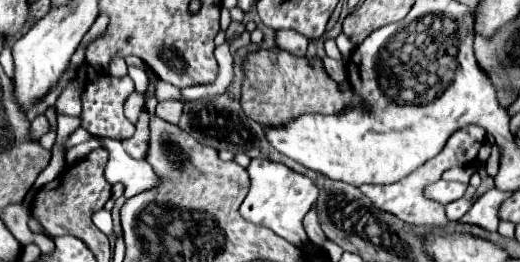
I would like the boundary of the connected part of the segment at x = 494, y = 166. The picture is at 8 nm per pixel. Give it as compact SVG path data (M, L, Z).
M497 145L492 146L492 151L489 159L486 162L486 171L490 177L494 177L498 173L499 169L499 147Z

